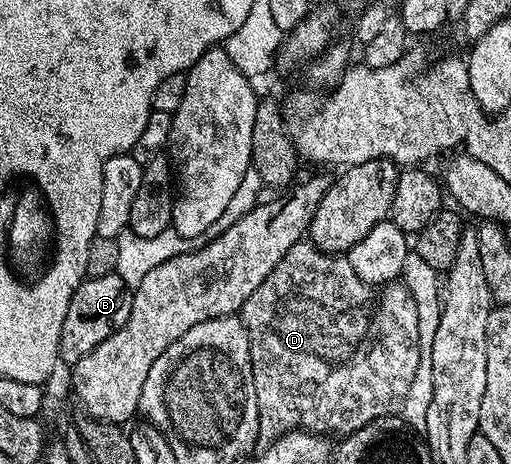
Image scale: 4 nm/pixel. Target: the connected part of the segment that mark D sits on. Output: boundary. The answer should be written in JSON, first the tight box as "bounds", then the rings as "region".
{"bounds":[240,242,420,446],"region":[[[299,242],[280,258],[280,262],[256,286],[256,290],[242,307],[240,319],[246,326],[246,337],[250,340],[250,359],[248,361],[248,376],[256,390],[256,406],[258,407],[258,444],[265,446],[274,440],[279,440],[284,433],[295,430],[305,430],[319,434],[342,432],[349,434],[368,426],[381,416],[397,413],[402,407],[404,398],[408,394],[408,386],[412,386],[412,378],[416,378],[416,366],[420,366],[420,346],[416,334],[416,302],[406,288],[405,283],[395,282],[385,286],[364,282],[352,270],[349,259],[345,255],[333,252],[322,252],[309,242]]]}

